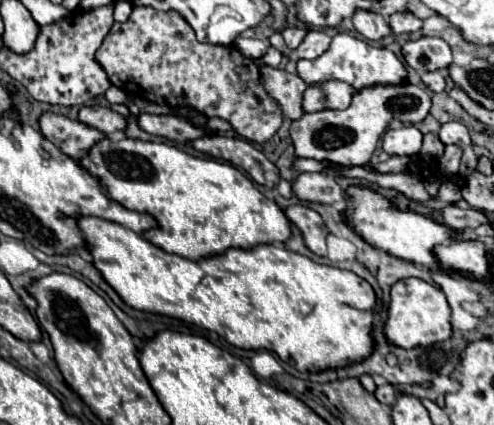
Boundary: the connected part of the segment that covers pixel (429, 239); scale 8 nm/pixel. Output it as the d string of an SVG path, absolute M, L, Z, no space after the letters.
M349 187L347 195L349 199L349 209L351 209L351 221L349 225L355 227L355 231L371 245L375 245L381 251L387 251L399 259L405 261L413 261L413 263L421 263L425 267L429 267L431 271L437 273L445 273L445 275L453 275L459 277L461 273L455 271L445 271L441 269L439 261L435 259L435 255L431 253L431 249L439 243L451 243L453 241L453 231L449 231L447 227L435 223L429 217L417 215L417 213L409 213L409 211L399 211L391 207L391 201L383 199L379 193L363 189L363 187Z

